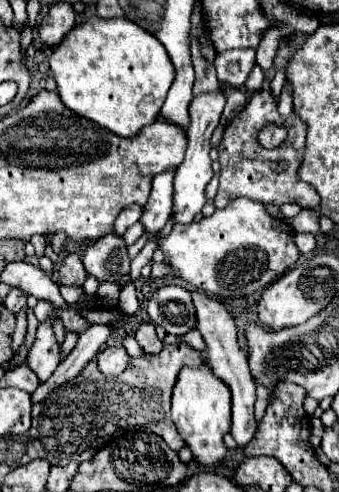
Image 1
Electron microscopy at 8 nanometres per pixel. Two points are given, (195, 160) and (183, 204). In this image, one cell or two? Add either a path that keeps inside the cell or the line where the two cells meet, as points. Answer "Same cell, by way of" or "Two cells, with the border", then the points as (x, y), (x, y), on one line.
Same cell, by way of (190, 182)

